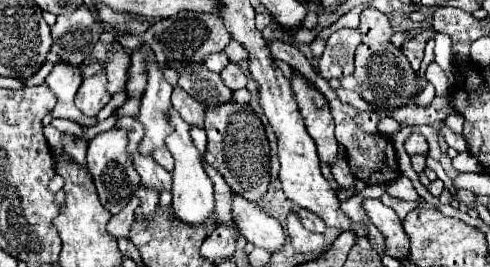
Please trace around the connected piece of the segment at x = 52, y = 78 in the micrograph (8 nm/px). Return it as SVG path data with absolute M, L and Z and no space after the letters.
M56 63L50 75L46 77L46 85L54 91L56 95L56 107L52 109L54 117L60 119L70 119L78 123L80 127L94 127L98 125L96 117L86 117L82 111L76 109L74 105L74 95L82 83L82 73L78 67L72 67L70 63Z

